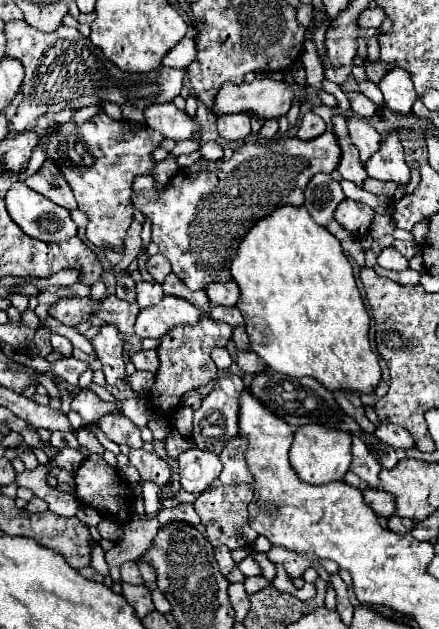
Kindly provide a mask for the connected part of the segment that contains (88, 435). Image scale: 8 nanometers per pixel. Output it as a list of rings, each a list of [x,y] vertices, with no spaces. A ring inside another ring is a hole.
[[[79,428],[77,440],[79,440],[81,446],[85,446],[85,448],[89,450],[89,454],[99,454],[99,456],[103,456],[105,448],[99,444],[99,440],[93,436],[93,432],[89,432],[87,428]]]

